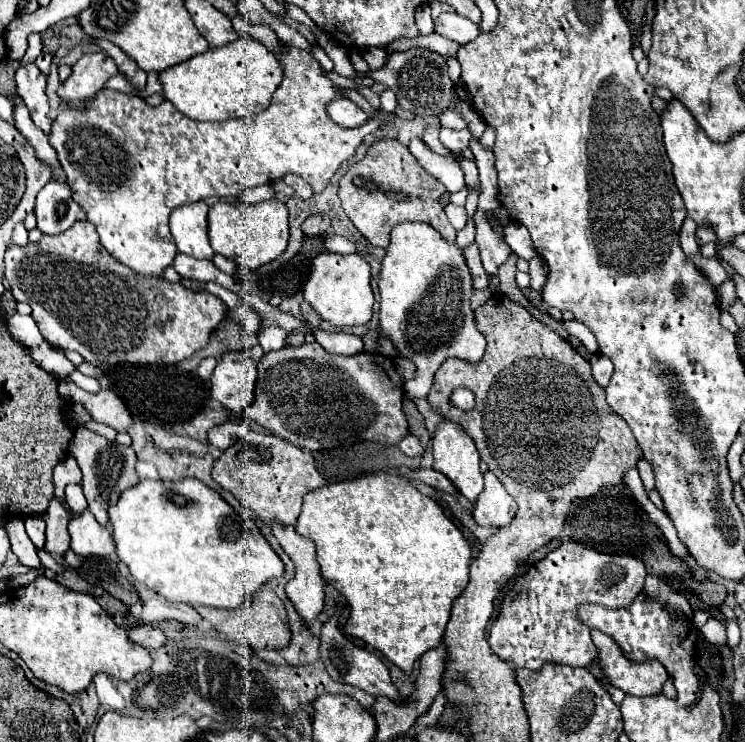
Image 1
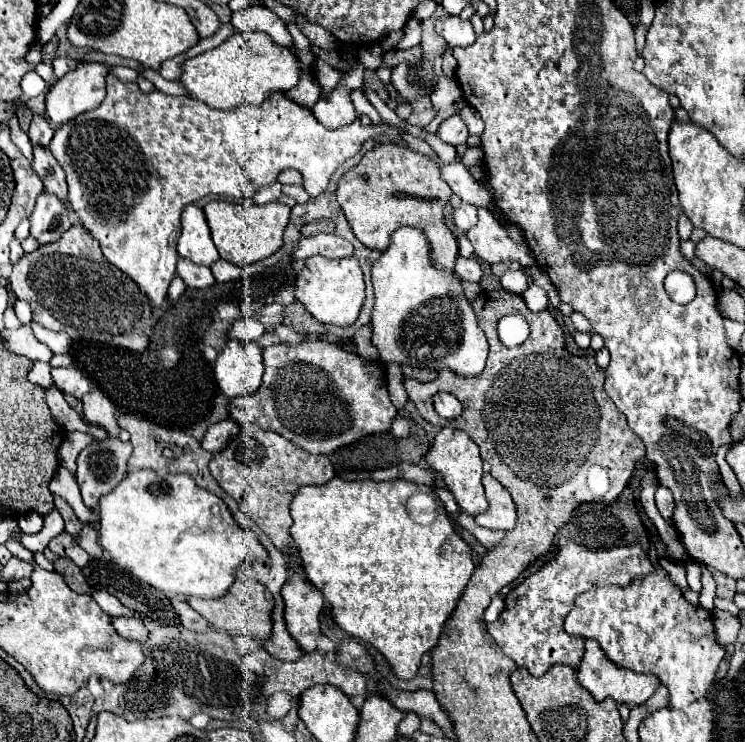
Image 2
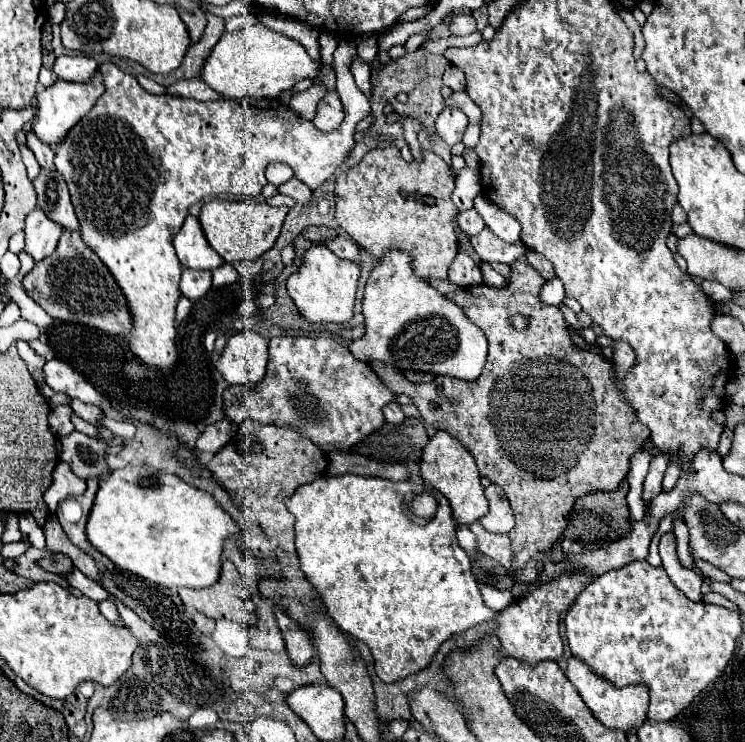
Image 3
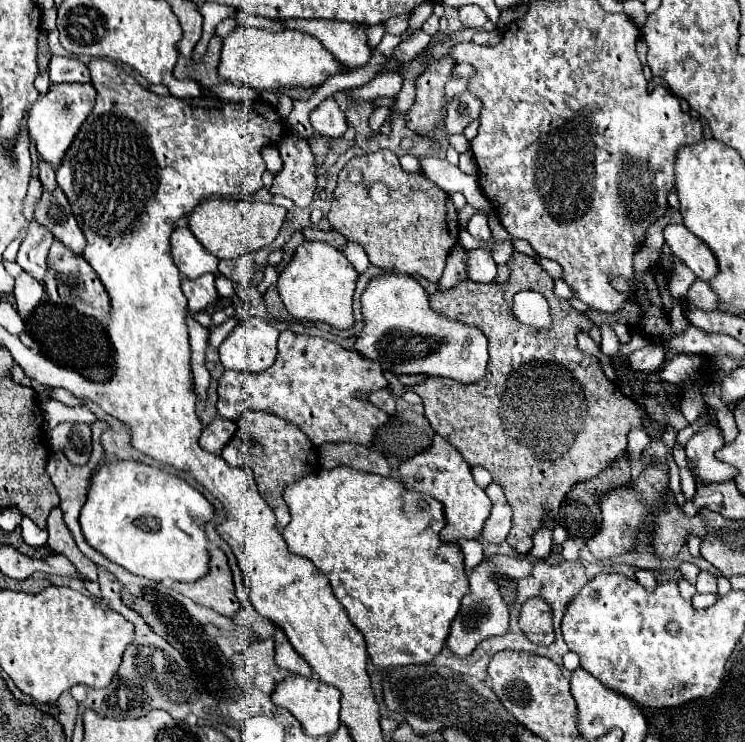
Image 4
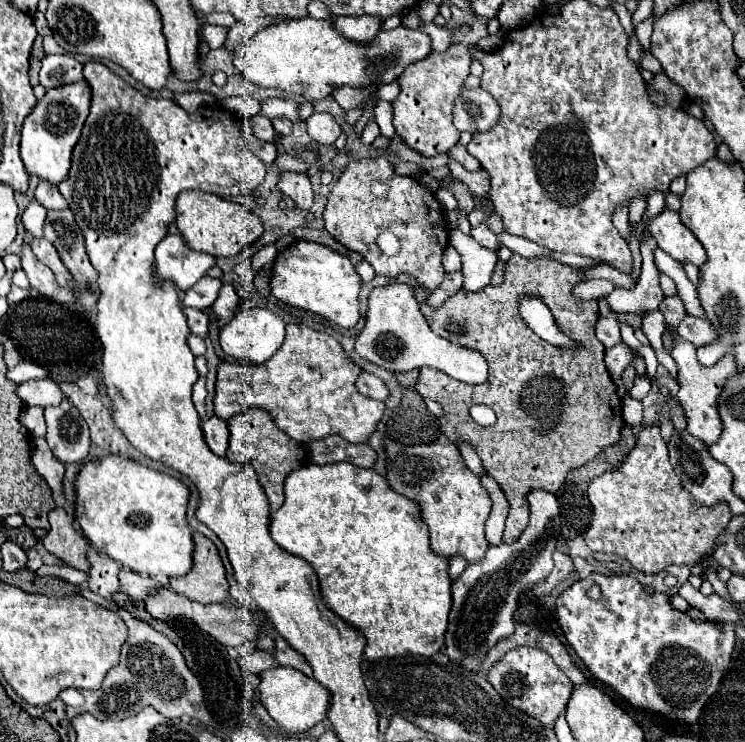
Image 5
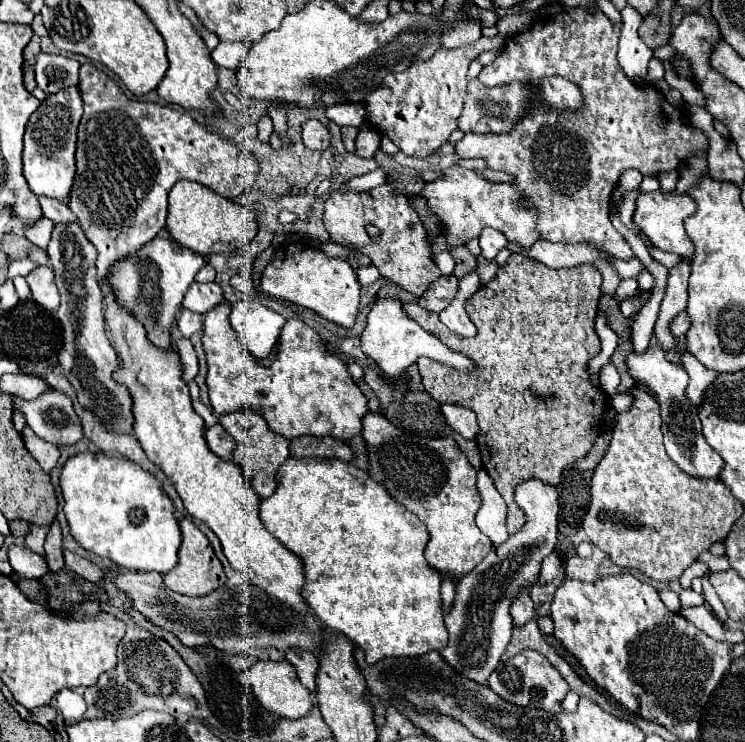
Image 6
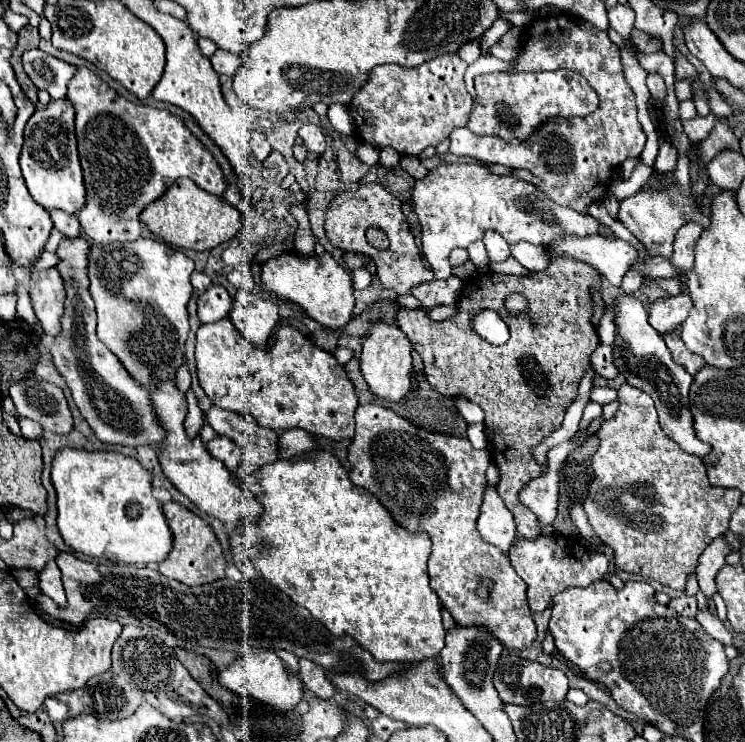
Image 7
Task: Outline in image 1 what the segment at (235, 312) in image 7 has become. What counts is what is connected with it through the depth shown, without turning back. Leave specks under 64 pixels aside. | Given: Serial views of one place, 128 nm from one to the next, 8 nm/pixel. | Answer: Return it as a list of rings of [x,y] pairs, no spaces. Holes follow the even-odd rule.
[[[228,352],[214,368],[210,384],[210,392],[216,402],[220,402],[226,410],[242,414],[244,408],[254,402],[256,362],[248,352]]]

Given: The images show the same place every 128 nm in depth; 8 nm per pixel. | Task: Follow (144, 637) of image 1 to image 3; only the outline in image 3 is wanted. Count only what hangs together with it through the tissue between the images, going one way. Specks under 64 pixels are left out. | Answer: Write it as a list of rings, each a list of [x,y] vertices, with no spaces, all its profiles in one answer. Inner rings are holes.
[[[112,600],[100,602],[100,612],[102,612],[112,624],[116,624],[116,626],[124,626],[124,622],[120,620],[120,614],[118,614],[118,610],[116,610],[116,606],[114,606]]]

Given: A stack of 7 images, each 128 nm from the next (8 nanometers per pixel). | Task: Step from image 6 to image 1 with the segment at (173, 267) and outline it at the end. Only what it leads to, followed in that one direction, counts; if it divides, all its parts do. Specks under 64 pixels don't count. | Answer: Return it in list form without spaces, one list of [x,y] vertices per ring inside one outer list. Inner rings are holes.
[[[194,202],[180,206],[170,216],[170,230],[180,252],[194,258],[212,258],[214,252],[208,242],[208,212],[206,202]]]

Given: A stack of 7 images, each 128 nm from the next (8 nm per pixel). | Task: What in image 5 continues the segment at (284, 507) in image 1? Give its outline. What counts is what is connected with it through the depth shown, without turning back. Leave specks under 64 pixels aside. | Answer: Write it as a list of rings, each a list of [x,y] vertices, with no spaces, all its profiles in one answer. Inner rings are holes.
[[[248,408],[234,418],[228,420],[230,426],[230,444],[226,450],[226,458],[230,462],[248,462],[254,466],[258,474],[258,482],[264,488],[270,510],[276,512],[284,500],[284,480],[290,472],[302,468],[308,462],[306,446],[302,442],[296,442],[288,434],[284,434],[272,420],[272,416],[264,408]]]

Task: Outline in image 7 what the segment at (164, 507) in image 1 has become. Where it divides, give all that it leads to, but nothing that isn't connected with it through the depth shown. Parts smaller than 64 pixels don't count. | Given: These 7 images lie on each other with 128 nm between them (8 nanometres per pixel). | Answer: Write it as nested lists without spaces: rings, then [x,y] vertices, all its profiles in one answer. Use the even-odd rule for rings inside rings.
[[[62,448],[52,462],[52,484],[58,494],[58,530],[72,550],[132,566],[160,564],[172,550],[172,530],[152,494],[152,474],[138,460],[120,452]]]

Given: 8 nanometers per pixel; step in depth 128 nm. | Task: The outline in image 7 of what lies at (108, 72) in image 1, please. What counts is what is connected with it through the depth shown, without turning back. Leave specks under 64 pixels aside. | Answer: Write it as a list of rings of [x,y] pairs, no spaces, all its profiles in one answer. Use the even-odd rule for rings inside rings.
[[[68,98],[52,100],[44,110],[36,110],[24,128],[20,168],[30,196],[46,210],[60,208],[74,214],[84,206],[82,168],[74,136],[74,106]]]

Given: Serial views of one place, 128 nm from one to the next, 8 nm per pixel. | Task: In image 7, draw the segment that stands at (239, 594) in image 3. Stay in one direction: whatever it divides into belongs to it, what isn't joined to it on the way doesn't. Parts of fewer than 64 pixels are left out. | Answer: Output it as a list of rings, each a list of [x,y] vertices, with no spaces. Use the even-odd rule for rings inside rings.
[[[168,502],[162,508],[164,508],[166,520],[170,524],[170,530],[174,534],[174,548],[168,554],[168,558],[158,566],[158,570],[166,578],[174,578],[186,586],[200,586],[200,584],[208,584],[208,582],[224,578],[228,562],[220,550],[220,544],[216,540],[212,528],[202,518],[188,512],[186,508],[182,508],[176,502]]]

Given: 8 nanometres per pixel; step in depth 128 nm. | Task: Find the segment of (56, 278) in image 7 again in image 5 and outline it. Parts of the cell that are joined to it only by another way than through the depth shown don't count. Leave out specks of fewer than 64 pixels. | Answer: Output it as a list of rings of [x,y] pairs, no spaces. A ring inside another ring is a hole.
[[[26,240],[24,248],[22,248],[22,258],[20,258],[22,268],[24,268],[24,272],[30,280],[30,286],[34,290],[38,290],[44,296],[52,296],[58,290],[58,284],[54,280],[54,272],[34,256],[32,246],[28,242],[30,240]]]

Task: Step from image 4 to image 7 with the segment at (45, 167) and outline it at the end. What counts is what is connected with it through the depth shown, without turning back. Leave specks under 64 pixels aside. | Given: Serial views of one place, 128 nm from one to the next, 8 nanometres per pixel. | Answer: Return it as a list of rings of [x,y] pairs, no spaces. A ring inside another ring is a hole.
[[[50,210],[50,218],[54,222],[54,228],[58,228],[64,236],[78,236],[80,234],[80,222],[74,214],[66,214],[62,210]]]

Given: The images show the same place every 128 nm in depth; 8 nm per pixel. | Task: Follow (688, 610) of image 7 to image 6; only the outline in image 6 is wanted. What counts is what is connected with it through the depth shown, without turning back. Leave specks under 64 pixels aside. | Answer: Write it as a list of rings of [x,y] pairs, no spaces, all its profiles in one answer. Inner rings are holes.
[[[688,588],[688,590],[682,590],[680,592],[680,604],[682,604],[682,608],[702,606],[702,604],[706,604],[706,600],[704,600],[702,594],[696,594],[692,588]]]

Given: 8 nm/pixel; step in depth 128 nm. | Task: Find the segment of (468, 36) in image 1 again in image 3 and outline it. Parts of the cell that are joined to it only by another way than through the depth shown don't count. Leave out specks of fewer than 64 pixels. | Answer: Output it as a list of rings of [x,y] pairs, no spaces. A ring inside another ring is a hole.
[[[456,14],[450,20],[450,34],[452,36],[468,36],[476,30],[476,20],[472,16],[464,16],[464,14]]]

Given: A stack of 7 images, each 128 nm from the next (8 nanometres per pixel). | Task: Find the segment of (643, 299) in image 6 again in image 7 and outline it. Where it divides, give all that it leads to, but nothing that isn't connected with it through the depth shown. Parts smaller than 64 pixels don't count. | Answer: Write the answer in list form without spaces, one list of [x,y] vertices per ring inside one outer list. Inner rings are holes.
[[[607,308],[598,327],[596,327],[599,340],[606,345],[612,345],[615,338],[615,330],[616,325],[614,323],[613,310],[611,308]]]

